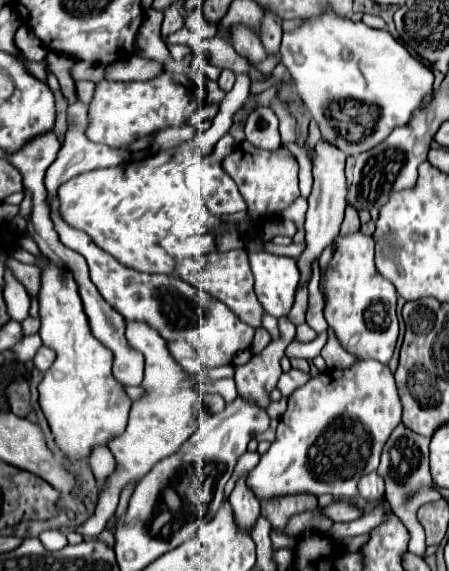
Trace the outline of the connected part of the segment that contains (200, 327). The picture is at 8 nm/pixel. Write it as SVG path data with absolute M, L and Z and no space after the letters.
M52 211L52 223L56 227L56 233L60 241L80 253L88 267L90 267L90 279L100 291L100 295L126 319L126 321L146 321L150 327L154 327L166 341L174 339L184 339L188 341L198 357L200 363L210 369L210 367L220 367L220 365L230 365L232 357L250 347L252 337L254 337L254 327L244 323L238 315L234 315L232 309L228 309L224 303L212 299L210 295L200 293L196 287L188 285L176 275L152 275L152 273L140 273L134 271L112 255L104 253L88 235L82 231L76 231L68 227L68 223L62 221L62 215Z

